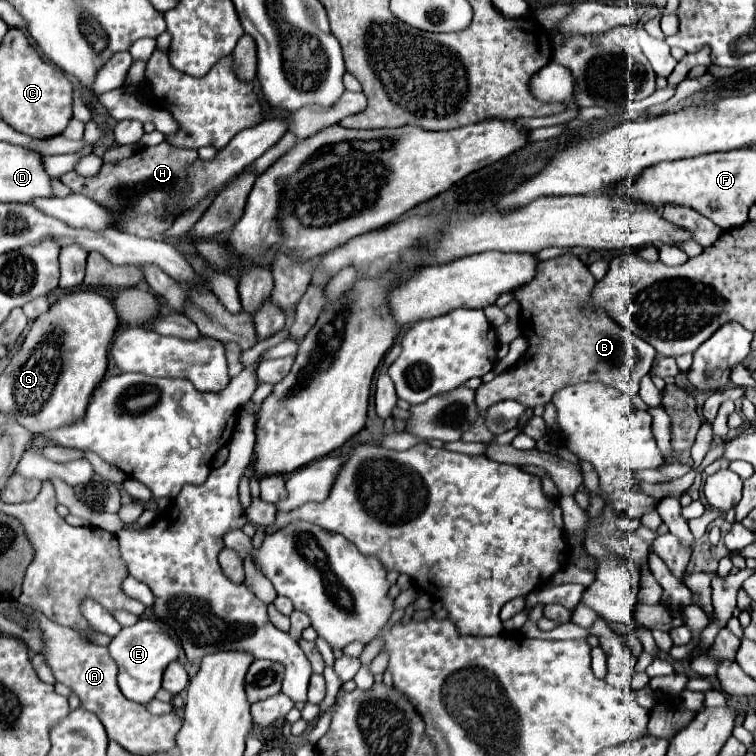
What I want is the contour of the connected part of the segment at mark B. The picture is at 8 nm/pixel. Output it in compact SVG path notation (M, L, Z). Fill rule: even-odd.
M563 254L541 262L537 276L513 292L521 304L521 328L525 328L523 334L527 336L529 348L509 370L477 388L481 420L463 434L463 442L489 444L493 440L493 434L487 432L483 422L483 414L489 406L501 400L519 400L527 408L545 406L557 390L579 382L601 382L613 386L627 394L635 408L647 408L639 398L639 382L651 370L657 352L647 342L623 330L605 312L583 312L583 304L589 302L595 284L595 278L577 256Z

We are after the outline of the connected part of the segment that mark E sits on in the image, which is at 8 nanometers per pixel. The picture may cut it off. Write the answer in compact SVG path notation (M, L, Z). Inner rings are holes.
M141 618L135 626L123 628L111 640L109 652L111 652L113 660L119 666L117 682L119 682L119 688L123 692L123 696L127 700L133 700L133 702L139 702L139 704L147 704L147 702L151 702L155 698L157 690L161 688L161 680L163 680L163 672L165 672L167 664L177 660L179 646L169 636L169 632L165 630L165 626L159 620Z

